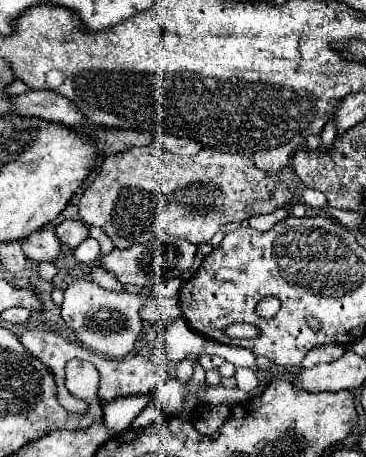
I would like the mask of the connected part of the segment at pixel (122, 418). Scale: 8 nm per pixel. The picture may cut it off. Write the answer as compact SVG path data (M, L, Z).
M135 395L135 397L121 397L121 399L113 399L109 403L103 405L103 419L109 425L109 429L113 429L115 433L125 431L129 427L129 423L145 409L145 405L149 403L151 395Z

